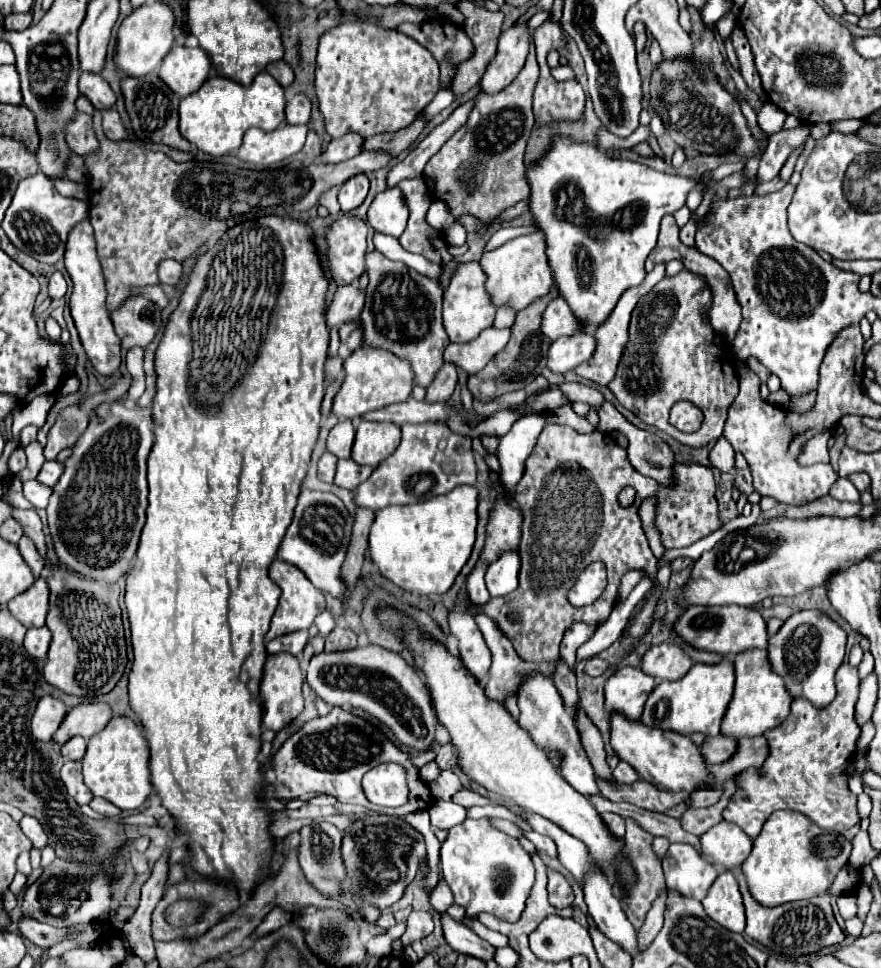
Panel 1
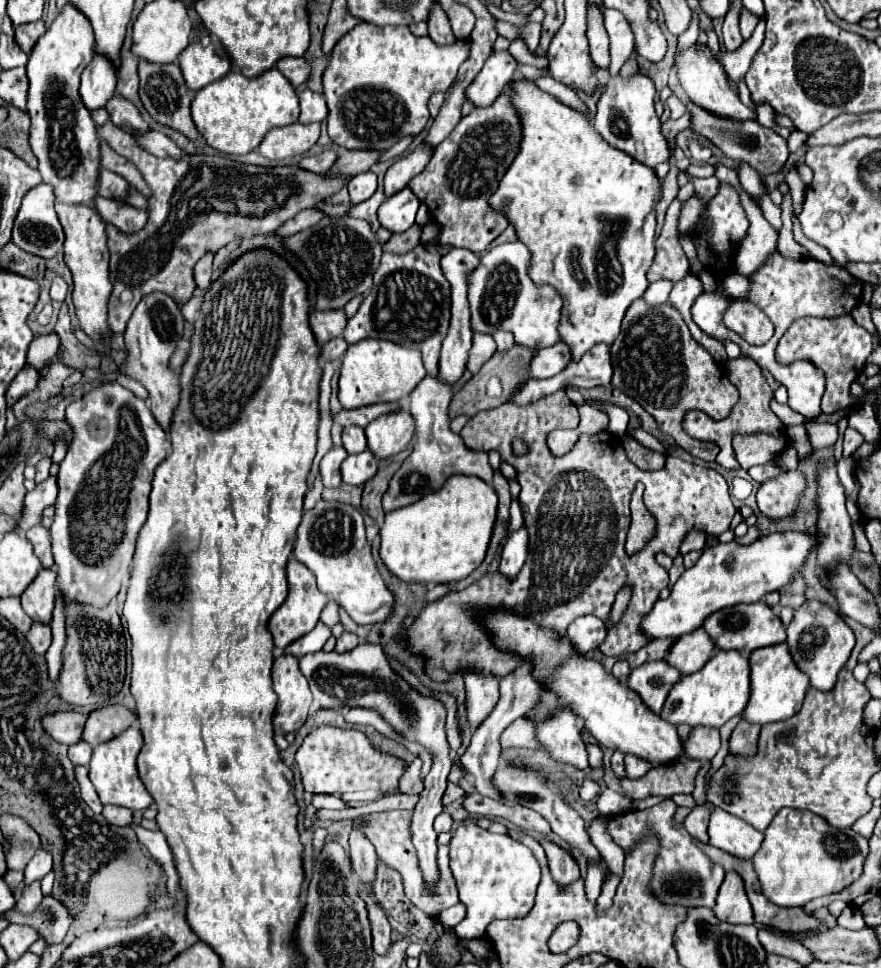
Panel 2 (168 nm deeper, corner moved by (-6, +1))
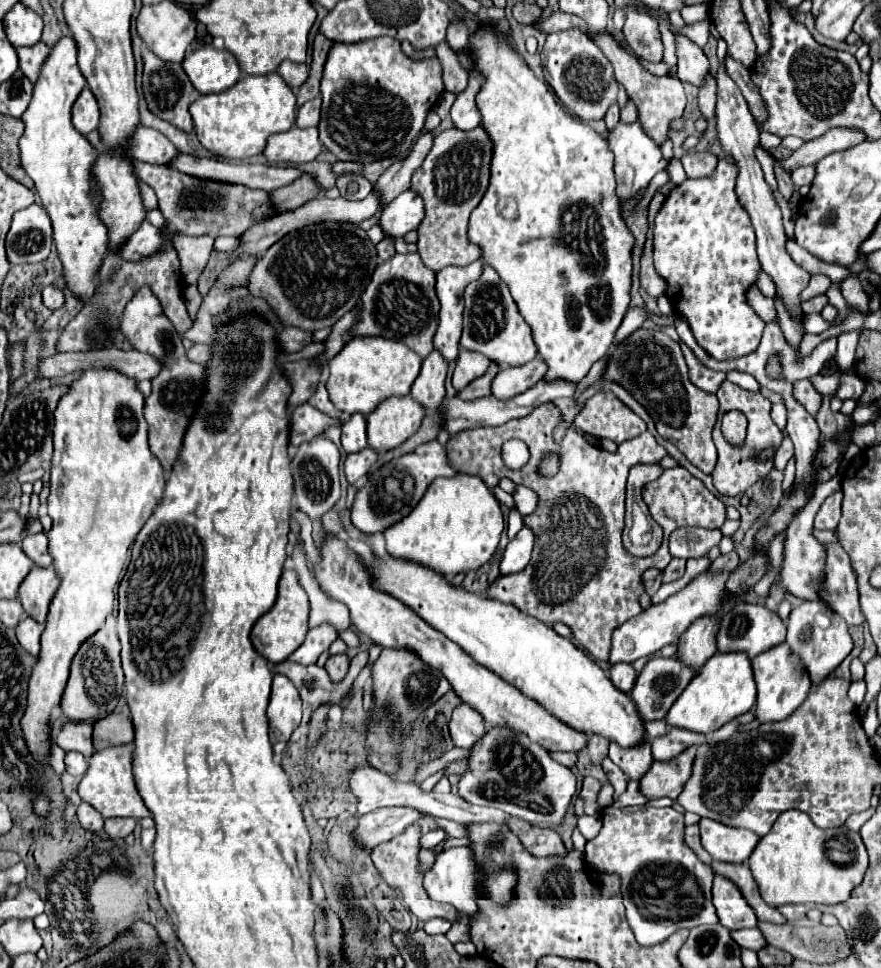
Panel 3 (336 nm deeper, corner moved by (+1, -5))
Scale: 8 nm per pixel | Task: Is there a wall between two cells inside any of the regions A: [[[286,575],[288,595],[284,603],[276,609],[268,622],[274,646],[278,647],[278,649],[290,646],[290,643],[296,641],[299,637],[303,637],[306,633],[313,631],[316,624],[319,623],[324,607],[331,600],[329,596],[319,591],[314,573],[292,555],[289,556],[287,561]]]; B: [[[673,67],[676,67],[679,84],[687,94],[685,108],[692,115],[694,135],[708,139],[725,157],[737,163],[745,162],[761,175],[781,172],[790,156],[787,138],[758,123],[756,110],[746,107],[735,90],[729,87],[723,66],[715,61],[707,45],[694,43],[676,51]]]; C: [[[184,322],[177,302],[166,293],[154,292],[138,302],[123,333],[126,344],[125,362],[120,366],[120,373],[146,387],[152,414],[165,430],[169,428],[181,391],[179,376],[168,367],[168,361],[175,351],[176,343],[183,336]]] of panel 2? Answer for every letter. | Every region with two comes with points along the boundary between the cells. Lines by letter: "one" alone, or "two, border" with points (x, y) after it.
A: one
B: two, border (688, 99), (716, 115), (739, 120), (756, 120)
C: one

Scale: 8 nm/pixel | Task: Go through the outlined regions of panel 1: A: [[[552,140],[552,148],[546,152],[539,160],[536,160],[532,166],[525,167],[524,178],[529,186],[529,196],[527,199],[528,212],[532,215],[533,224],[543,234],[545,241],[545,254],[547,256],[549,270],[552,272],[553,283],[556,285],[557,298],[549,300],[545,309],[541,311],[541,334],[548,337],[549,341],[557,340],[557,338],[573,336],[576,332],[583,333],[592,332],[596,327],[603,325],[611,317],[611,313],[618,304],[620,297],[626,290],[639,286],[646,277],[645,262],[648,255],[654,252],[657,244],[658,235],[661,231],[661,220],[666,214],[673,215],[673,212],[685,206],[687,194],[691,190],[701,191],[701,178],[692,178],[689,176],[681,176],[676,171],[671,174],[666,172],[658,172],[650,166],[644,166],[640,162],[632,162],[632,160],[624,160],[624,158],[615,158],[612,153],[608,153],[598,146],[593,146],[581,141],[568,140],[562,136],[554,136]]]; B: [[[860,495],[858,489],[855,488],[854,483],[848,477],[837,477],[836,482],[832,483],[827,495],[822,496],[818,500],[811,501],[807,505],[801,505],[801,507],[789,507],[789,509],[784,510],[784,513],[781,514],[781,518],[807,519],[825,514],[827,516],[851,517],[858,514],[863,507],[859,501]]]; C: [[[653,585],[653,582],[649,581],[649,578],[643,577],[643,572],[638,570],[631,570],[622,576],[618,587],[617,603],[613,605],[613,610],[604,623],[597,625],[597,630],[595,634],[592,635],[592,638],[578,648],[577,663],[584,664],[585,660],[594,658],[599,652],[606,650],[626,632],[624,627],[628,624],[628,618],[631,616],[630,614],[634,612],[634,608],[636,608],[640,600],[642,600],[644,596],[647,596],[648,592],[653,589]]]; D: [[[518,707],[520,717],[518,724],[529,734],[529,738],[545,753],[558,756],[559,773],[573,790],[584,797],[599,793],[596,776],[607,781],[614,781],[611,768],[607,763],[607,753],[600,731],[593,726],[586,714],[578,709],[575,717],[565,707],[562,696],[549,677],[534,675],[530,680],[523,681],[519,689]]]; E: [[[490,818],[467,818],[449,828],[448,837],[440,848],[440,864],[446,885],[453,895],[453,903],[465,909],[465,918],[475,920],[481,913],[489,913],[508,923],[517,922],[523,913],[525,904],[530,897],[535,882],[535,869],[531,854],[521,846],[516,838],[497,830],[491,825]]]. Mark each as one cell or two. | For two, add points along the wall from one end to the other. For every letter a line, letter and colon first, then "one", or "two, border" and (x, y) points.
A: two, border (558, 295), (567, 303), (581, 330)
B: two, border (827, 494), (839, 500), (859, 501)
C: two, border (642, 576), (627, 596), (622, 601), (617, 602)
D: two, border (574, 717), (574, 724), (579, 733), (583, 749), (596, 775)
E: one

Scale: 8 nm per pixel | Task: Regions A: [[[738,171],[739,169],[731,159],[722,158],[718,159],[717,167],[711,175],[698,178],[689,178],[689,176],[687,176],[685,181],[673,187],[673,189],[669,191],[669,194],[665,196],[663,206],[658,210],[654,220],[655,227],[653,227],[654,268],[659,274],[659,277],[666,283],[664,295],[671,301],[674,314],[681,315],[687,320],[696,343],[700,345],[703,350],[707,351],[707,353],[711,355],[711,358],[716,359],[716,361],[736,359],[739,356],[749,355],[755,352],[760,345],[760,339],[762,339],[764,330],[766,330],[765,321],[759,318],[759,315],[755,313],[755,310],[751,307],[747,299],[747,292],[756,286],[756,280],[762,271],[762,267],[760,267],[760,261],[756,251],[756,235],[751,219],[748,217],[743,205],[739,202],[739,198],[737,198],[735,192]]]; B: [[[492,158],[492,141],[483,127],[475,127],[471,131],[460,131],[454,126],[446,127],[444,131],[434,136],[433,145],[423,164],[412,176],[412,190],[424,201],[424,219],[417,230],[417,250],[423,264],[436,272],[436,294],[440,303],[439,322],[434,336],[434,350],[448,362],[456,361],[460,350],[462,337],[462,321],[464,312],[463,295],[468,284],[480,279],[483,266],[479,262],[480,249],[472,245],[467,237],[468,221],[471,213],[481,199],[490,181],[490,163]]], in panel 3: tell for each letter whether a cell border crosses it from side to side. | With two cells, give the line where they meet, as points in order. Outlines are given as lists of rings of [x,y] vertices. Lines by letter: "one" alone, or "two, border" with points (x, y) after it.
A: one
B: two, border (477, 260), (465, 266), (445, 266), (436, 272)

